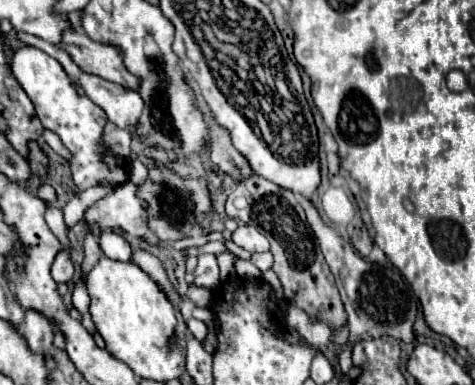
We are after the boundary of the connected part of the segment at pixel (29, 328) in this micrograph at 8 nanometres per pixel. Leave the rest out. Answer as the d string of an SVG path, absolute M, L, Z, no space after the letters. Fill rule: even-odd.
M24 310L24 322L20 326L20 332L26 338L32 352L44 354L44 356L50 354L52 338L54 338L52 324L48 318L42 318L38 310Z

